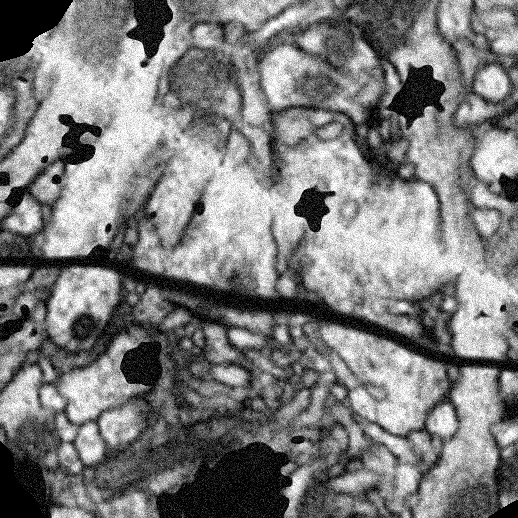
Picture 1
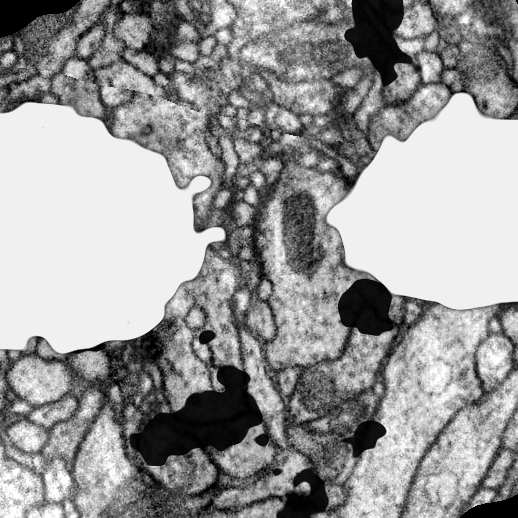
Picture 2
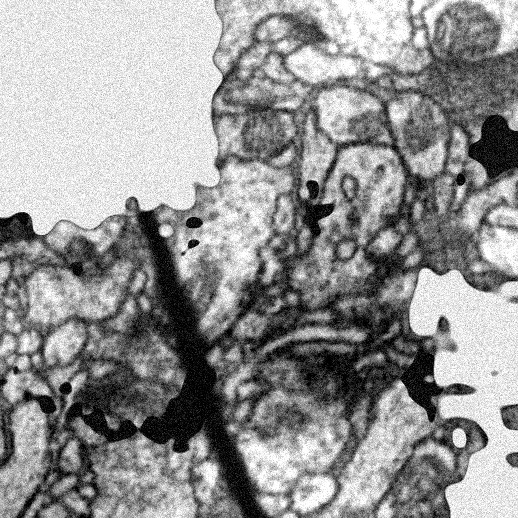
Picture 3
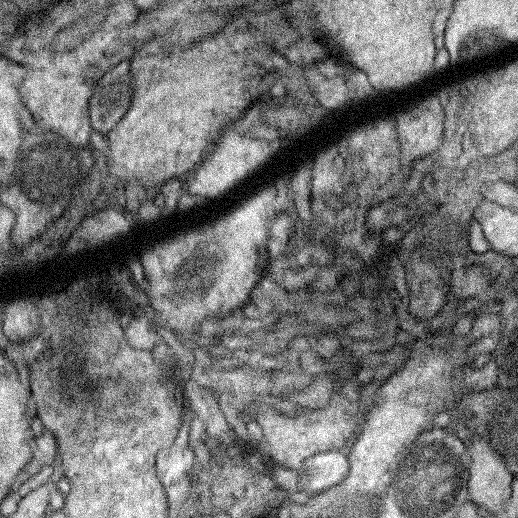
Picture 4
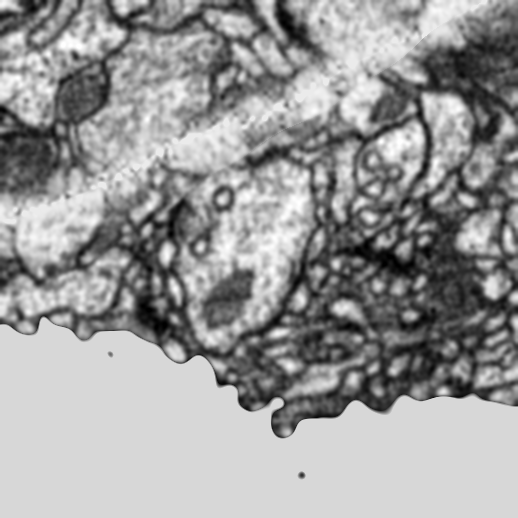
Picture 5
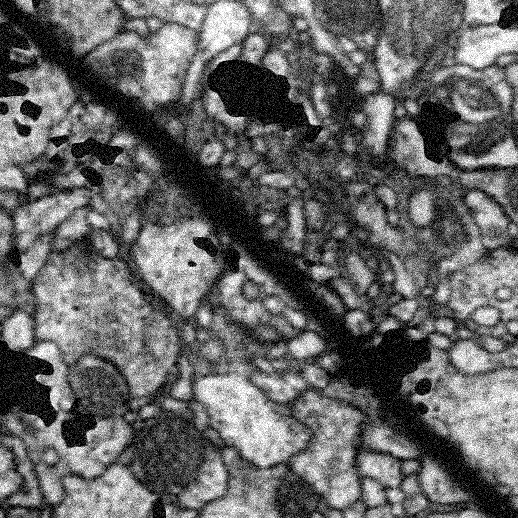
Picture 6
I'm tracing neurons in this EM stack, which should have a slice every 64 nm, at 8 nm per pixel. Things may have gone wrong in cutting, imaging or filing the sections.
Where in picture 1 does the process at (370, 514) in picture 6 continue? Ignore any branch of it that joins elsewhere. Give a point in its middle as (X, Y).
(67, 453)

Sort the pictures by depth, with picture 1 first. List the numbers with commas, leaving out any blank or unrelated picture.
1, 2, 3, 4, 5, 6

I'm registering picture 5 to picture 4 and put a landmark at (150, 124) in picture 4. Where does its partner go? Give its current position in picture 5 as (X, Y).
(119, 121)

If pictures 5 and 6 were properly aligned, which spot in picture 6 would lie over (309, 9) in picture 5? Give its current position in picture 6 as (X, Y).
(0, 160)

